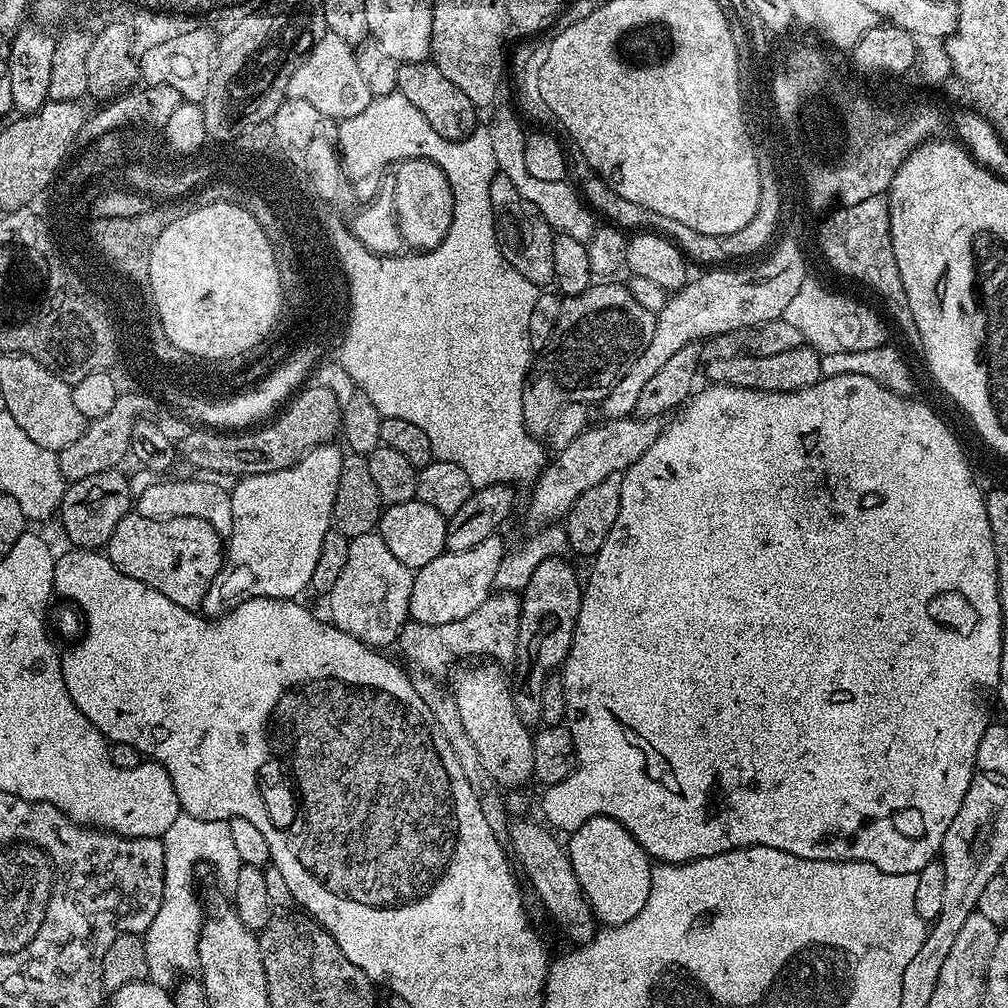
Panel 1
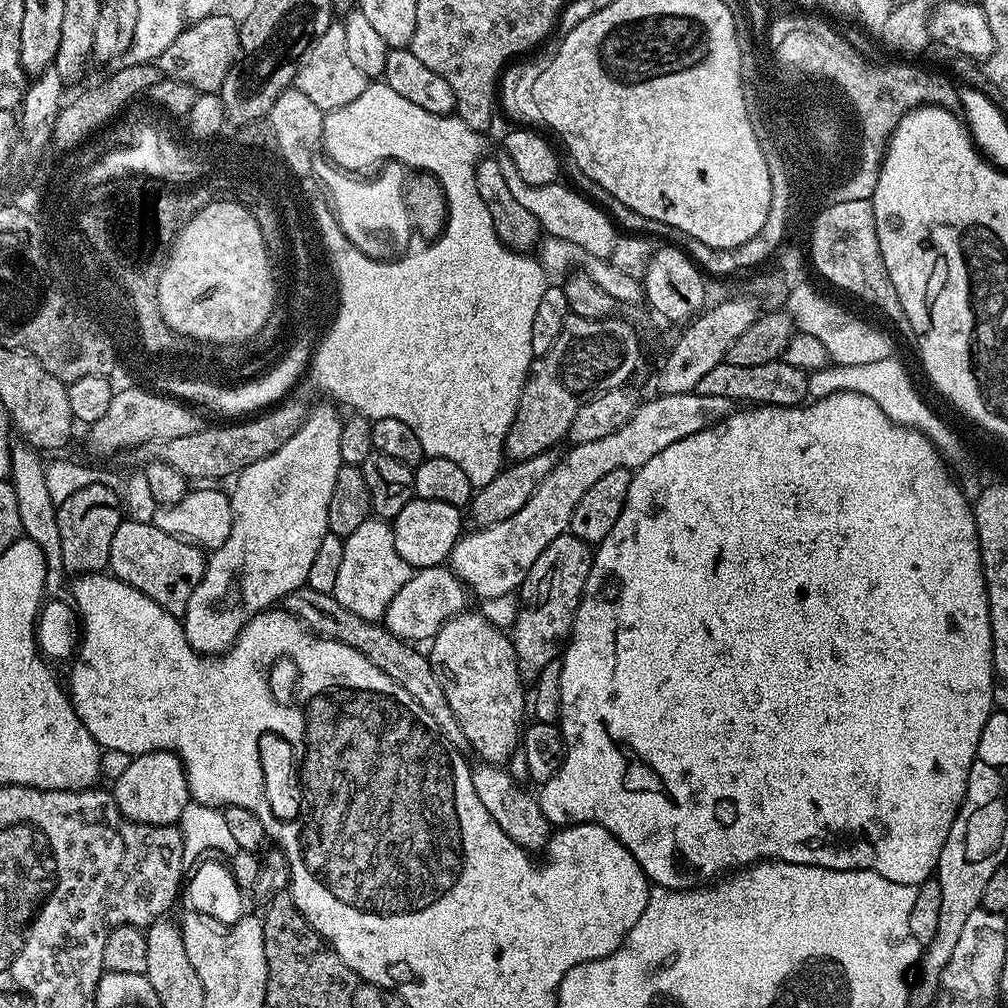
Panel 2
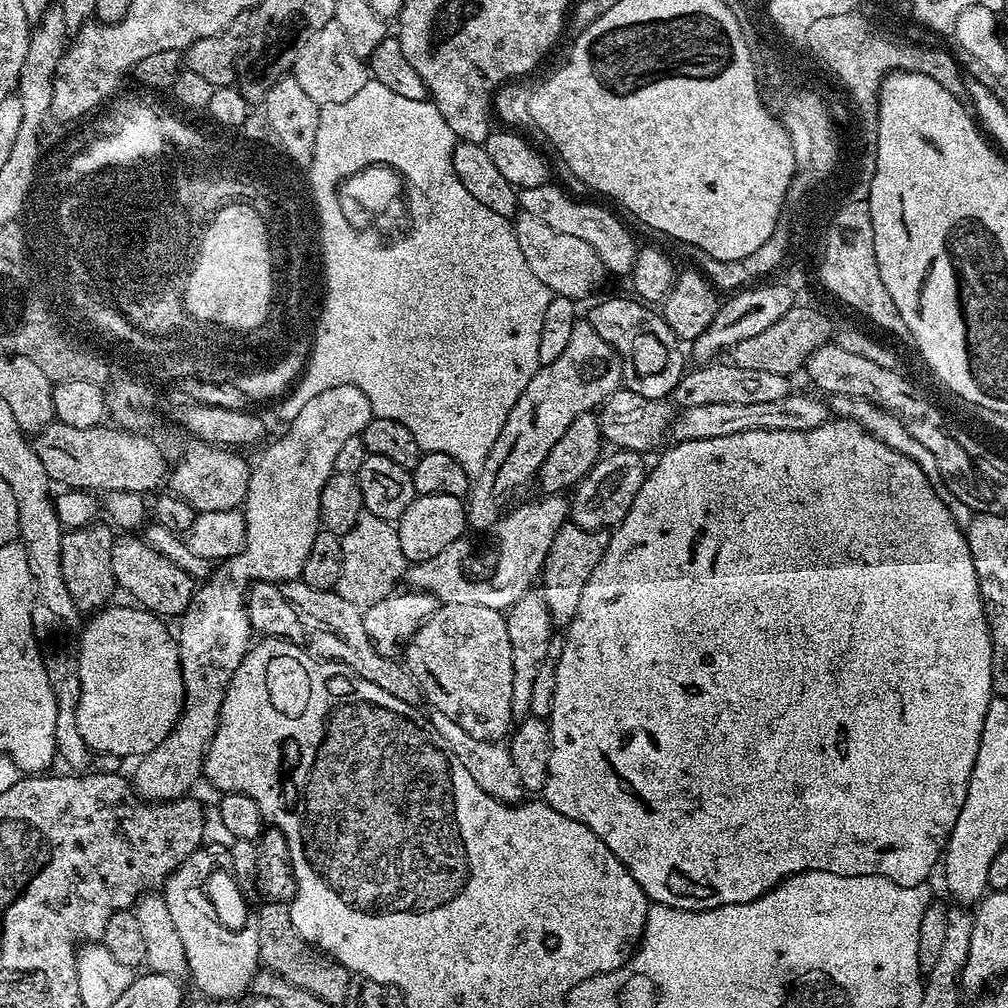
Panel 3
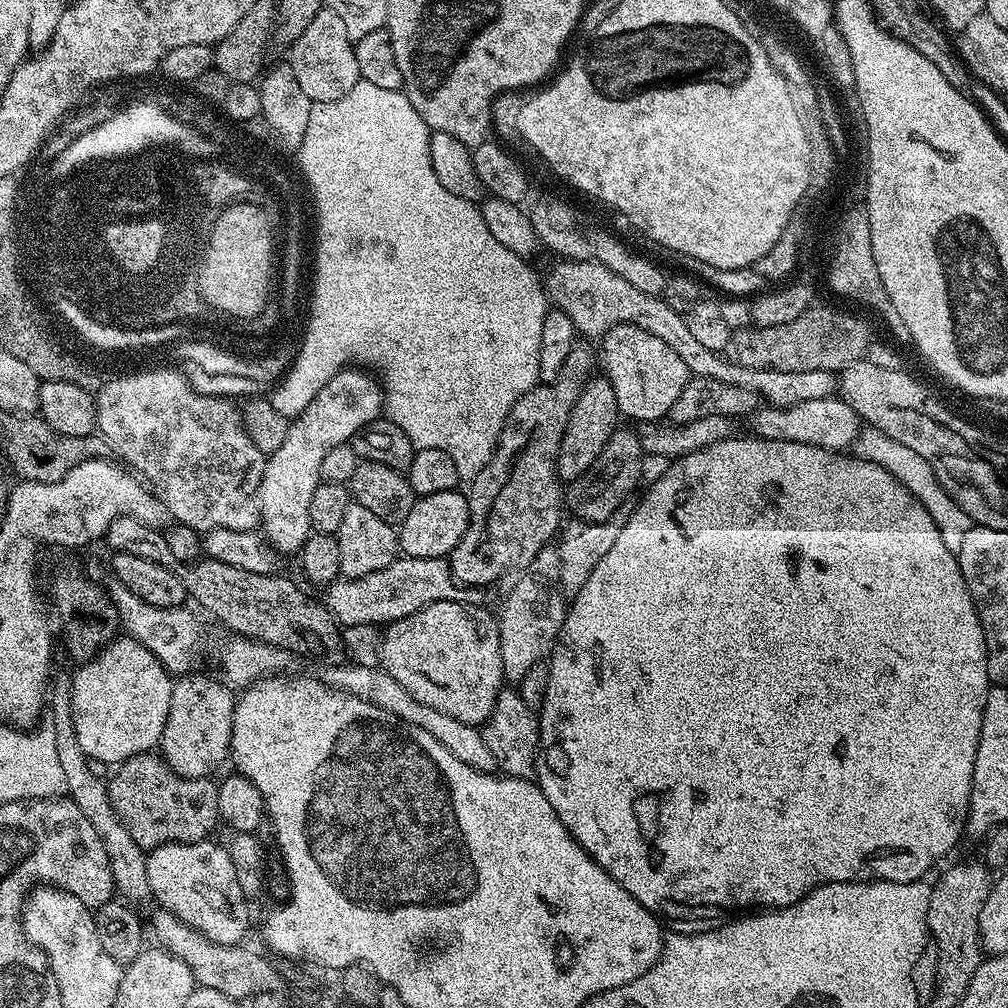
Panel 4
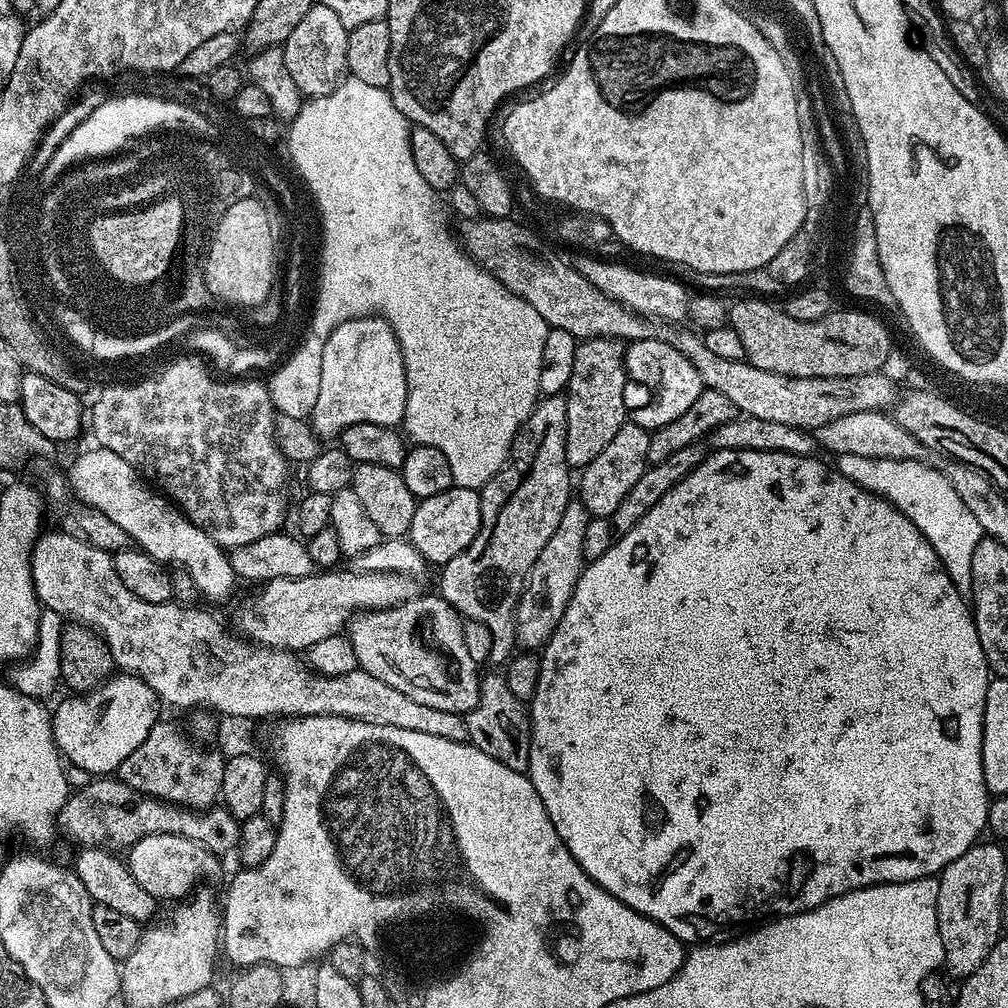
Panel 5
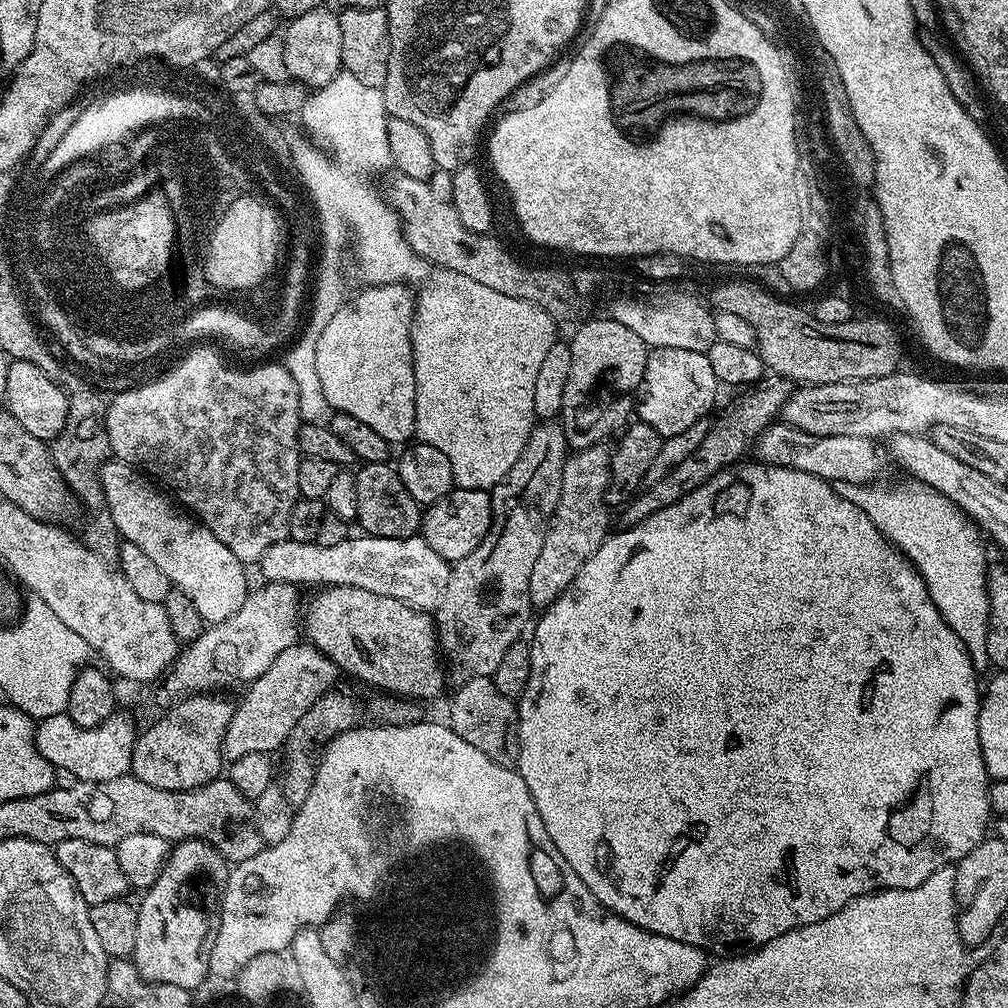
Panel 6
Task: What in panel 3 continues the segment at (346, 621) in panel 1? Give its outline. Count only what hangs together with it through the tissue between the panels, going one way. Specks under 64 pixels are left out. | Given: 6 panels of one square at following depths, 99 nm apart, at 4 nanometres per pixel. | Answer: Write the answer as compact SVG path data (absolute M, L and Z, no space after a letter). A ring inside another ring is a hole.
M362 514L342 538L342 574L338 574L334 591L363 610L397 591L396 583L405 579L409 567L410 562L402 554L402 542L398 542L395 523Z

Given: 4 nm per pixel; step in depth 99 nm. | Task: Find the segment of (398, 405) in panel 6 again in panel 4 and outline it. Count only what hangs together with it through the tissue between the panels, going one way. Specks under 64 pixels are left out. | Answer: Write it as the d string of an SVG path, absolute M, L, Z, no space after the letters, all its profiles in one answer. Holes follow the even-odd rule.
M345 366L340 369L338 374L334 374L334 378L330 378L330 382L326 382L326 386L322 386L322 390L318 390L318 394L314 394L310 406L306 406L306 410L302 410L302 414L291 421L289 432L282 446L279 446L278 450L274 450L272 455L269 455L264 461L264 473L258 497L262 535L276 549L277 553L299 553L301 546L307 542L312 532L310 498L314 495L316 487L322 482L320 471L326 454L338 446L349 443L352 435L362 426L366 426L370 420L381 419L383 406L384 393L381 381L371 371L361 370L356 366Z

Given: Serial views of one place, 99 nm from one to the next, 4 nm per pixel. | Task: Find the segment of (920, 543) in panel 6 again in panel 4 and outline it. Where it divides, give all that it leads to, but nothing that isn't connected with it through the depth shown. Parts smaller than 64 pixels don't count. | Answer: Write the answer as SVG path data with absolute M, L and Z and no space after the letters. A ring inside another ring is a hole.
M875 430L861 431L859 448L861 457L871 458L876 464L883 466L890 474L894 474L896 480L901 480L912 491L914 499L926 509L932 521L938 526L942 540L948 548L955 550L962 546L962 538L966 538L966 530L970 526L969 518L952 501L951 494L938 482L936 471L926 462L926 458L918 458L918 454L914 454L914 450L907 446L902 446L902 442L894 442L894 438Z

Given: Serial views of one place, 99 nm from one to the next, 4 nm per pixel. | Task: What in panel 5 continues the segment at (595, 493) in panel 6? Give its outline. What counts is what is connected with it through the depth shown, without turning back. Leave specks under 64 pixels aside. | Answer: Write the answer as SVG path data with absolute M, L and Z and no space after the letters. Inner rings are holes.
M568 503L562 514L562 522L558 522L558 530L554 530L550 542L546 542L542 549L542 554L538 554L534 566L530 566L520 601L516 603L516 642L521 649L543 649L550 634L554 634L558 622L562 622L562 614L566 614L574 586L586 567L582 538L586 538L589 519L583 504Z

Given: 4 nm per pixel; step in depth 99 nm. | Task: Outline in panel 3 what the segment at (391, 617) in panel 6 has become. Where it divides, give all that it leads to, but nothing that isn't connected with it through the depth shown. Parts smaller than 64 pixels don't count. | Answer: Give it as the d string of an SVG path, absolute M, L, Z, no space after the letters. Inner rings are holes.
M470 602L463 606L440 604L436 612L426 618L424 625L408 641L402 653L402 663L416 679L423 699L429 700L435 711L446 714L446 718L451 718L453 722L458 722L458 726L462 726L466 734L497 742L503 741L509 735L514 724L510 710L514 666L510 662L510 634L504 612L490 610L490 606L473 606Z

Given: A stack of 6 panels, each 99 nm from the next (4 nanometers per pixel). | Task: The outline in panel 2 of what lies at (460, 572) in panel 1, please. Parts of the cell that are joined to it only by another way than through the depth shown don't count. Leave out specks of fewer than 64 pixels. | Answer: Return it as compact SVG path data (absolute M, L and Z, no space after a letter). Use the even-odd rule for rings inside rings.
M451 567L421 568L413 571L411 578L406 582L406 586L402 586L402 590L398 590L398 594L394 594L390 606L384 611L383 627L387 628L389 632L393 632L399 640L407 640L409 642L420 642L416 640L431 641L436 631L451 616L458 616L461 612L465 611L464 596L466 597L464 583L452 573Z

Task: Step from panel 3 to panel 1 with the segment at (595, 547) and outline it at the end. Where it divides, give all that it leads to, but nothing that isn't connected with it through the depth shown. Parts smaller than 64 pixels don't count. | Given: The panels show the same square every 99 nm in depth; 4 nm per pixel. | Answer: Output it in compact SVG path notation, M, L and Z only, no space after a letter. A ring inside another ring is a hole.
M551 556L543 560L537 568L531 569L528 585L522 591L520 604L520 633L518 634L519 650L516 652L514 669L516 677L511 677L512 697L518 710L518 718L529 726L540 724L542 714L542 692L546 690L546 682L557 670L563 669L568 659L572 643L576 619L580 613L580 597L582 580L567 564L567 559Z

